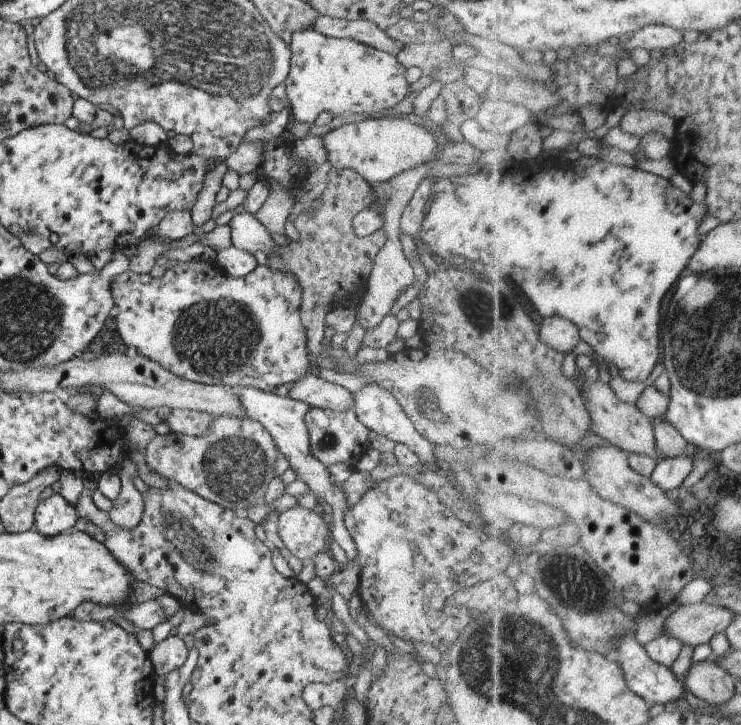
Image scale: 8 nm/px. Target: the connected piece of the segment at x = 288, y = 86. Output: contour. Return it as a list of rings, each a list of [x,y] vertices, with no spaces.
[[[304,30],[291,33],[291,43],[288,45],[290,60],[288,74],[284,79],[285,93],[291,107],[289,126],[280,134],[286,138],[289,146],[297,133],[311,126],[321,112],[329,112],[333,117],[341,114],[365,114],[372,118],[373,114],[396,106],[407,93],[408,84],[403,78],[404,67],[390,53],[373,49],[372,47],[347,39],[323,37],[320,33]]]

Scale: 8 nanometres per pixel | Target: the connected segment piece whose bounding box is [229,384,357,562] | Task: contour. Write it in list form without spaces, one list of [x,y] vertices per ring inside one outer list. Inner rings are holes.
[[[230,384],[229,390],[239,402],[247,418],[259,422],[267,430],[278,453],[287,460],[288,466],[297,474],[298,479],[307,485],[309,493],[320,496],[329,504],[332,510],[330,538],[343,550],[348,562],[357,562],[355,543],[343,526],[344,514],[349,510],[349,507],[344,502],[340,484],[332,480],[327,473],[326,467],[310,454],[308,448],[308,433],[303,418],[310,410],[309,406],[288,397],[274,395],[273,392],[258,390],[250,385]]]

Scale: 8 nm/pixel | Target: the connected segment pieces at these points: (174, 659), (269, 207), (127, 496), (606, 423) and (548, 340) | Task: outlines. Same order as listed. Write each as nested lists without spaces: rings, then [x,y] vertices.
[[[170,634],[165,640],[153,646],[148,658],[155,668],[155,673],[165,674],[180,667],[186,660],[188,650],[175,634]]]
[[[271,183],[267,199],[253,216],[268,233],[284,235],[284,224],[292,216],[294,204],[289,189],[281,189],[276,183]]]
[[[128,458],[121,461],[121,470],[117,472],[120,479],[120,492],[115,500],[111,501],[111,509],[106,512],[110,520],[117,528],[123,530],[135,527],[142,516],[142,496],[135,490],[131,482],[131,476],[136,476],[133,463]]]
[[[577,370],[577,375],[573,378],[576,386],[581,390],[584,404],[590,411],[592,417],[592,431],[603,441],[626,451],[628,454],[636,453],[649,456],[655,460],[660,458],[659,450],[656,446],[656,435],[654,434],[653,420],[649,419],[637,406],[625,404],[623,400],[617,398],[613,388],[608,383],[586,382],[583,373]]]
[[[544,318],[539,330],[541,341],[564,355],[572,352],[581,341],[579,328],[567,318]]]

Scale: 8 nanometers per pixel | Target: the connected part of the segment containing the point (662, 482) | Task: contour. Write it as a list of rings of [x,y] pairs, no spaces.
[[[689,453],[658,461],[651,480],[665,493],[675,489],[681,490],[681,484],[693,470],[693,461]]]

